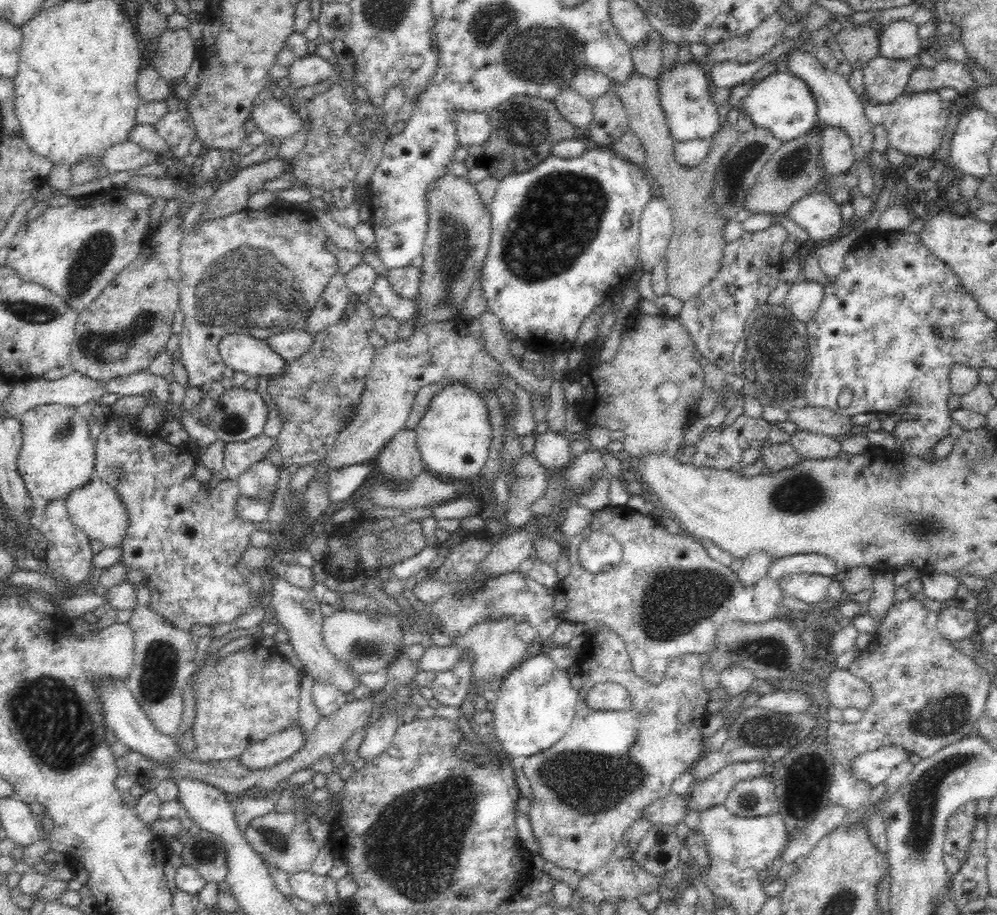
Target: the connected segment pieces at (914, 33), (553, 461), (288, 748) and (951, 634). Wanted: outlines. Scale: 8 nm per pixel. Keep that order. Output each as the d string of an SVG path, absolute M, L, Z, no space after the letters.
M897 19L879 28L880 52L886 58L918 57L919 50L926 43L918 35L918 24L911 19Z
M550 429L540 434L534 433L535 446L533 455L542 466L549 468L562 468L572 460L569 450L571 436L567 433L552 432Z
M290 728L270 735L266 740L251 744L236 759L240 765L250 770L268 768L285 758L290 758L304 744L301 728Z
M948 607L937 613L937 629L952 642L969 639L977 630L977 614L962 607Z

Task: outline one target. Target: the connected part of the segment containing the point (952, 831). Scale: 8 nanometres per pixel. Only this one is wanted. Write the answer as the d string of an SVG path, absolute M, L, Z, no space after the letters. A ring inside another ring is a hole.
M974 801L962 804L950 815L946 824L943 852L951 854L958 860L966 856L968 844L974 830L974 824L978 817L974 813Z

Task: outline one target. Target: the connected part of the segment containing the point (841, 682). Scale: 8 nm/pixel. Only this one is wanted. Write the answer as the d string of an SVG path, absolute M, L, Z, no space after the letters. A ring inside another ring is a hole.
M849 670L830 672L825 691L829 705L840 710L851 707L864 711L873 702L872 692L864 680L853 676Z

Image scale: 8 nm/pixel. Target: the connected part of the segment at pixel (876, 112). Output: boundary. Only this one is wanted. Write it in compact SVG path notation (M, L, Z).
M852 69L849 76L849 85L862 103L865 117L873 124L882 124L887 130L889 146L900 150L909 159L931 157L941 146L944 138L944 128L949 118L947 103L936 90L922 90L922 92L902 92L896 100L888 104L870 102L865 95L865 83L861 72Z

